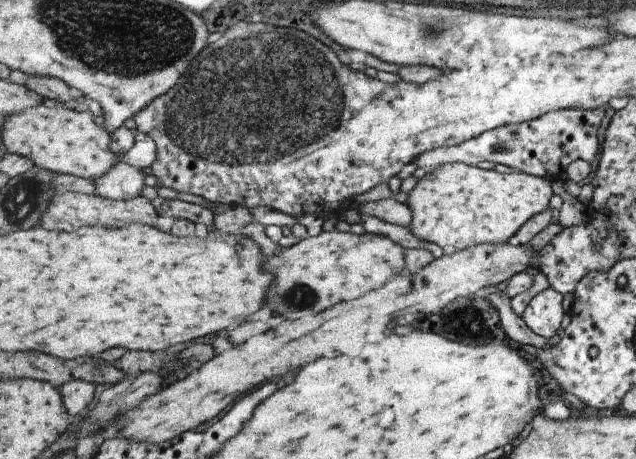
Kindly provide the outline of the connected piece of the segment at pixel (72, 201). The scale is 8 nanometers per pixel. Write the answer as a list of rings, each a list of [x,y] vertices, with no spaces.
[[[64,192],[55,197],[54,203],[50,206],[48,212],[44,216],[44,226],[48,230],[58,230],[58,232],[74,232],[86,226],[106,226],[106,228],[126,228],[132,224],[150,224],[150,226],[158,226],[158,218],[160,212],[154,208],[150,198],[140,196],[135,200],[118,201],[108,199],[101,195],[86,195],[76,192]]]

